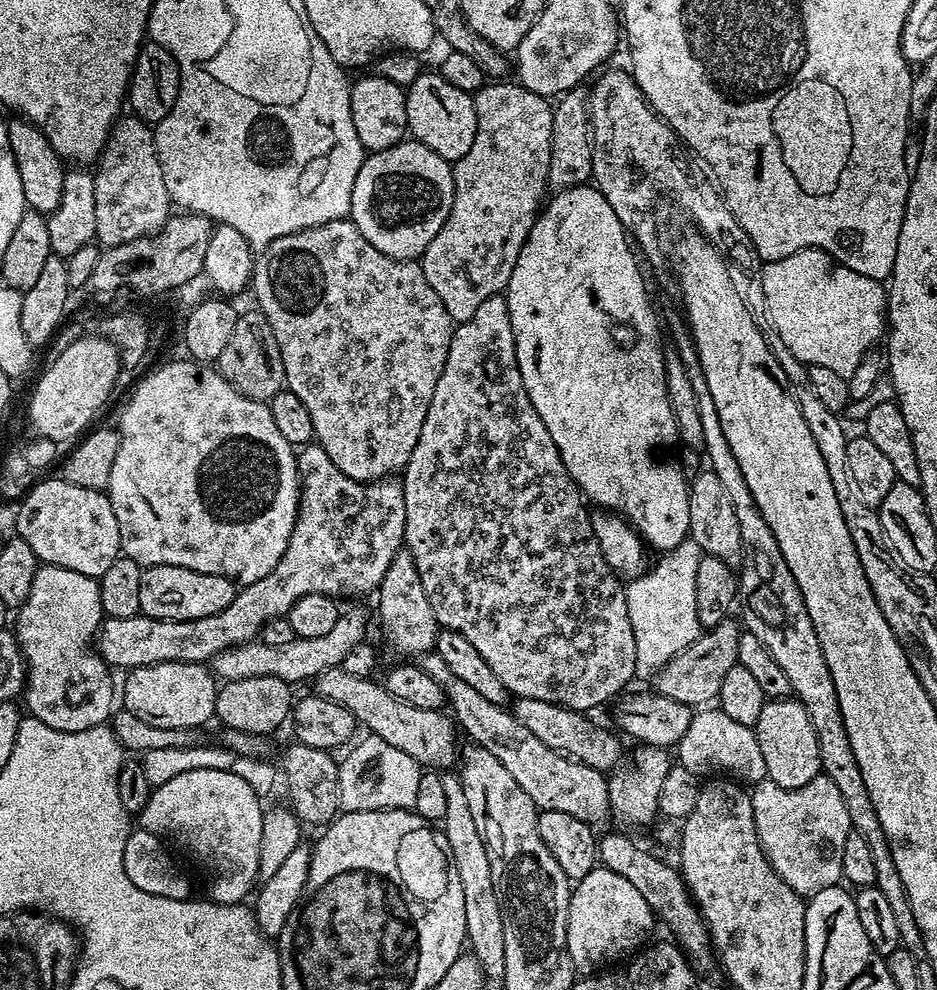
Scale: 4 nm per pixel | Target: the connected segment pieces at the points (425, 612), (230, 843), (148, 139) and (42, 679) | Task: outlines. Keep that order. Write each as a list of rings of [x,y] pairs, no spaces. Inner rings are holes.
[[[408,551],[394,554],[394,562],[390,562],[390,570],[386,570],[386,578],[380,583],[379,596],[380,626],[389,646],[400,658],[419,658],[435,649],[436,635],[442,629],[434,618],[434,610],[430,610],[430,598],[426,598],[422,578],[418,578],[418,566],[414,566],[414,558]]]
[[[194,769],[162,782],[153,787],[146,806],[138,814],[138,824],[155,836],[172,839],[212,875],[207,895],[215,904],[242,904],[258,884],[258,846],[262,846],[265,809],[232,804],[228,780],[230,772],[226,769]]]
[[[121,115],[112,125],[108,143],[94,168],[96,240],[113,248],[143,236],[154,236],[169,215],[170,201],[166,182],[162,179],[153,129],[134,115]]]
[[[40,564],[37,567],[26,602],[22,602],[19,608],[15,609],[14,635],[20,653],[24,655],[26,669],[22,700],[28,703],[27,711],[30,715],[46,722],[46,726],[63,732],[90,730],[105,723],[113,715],[111,676],[113,673],[109,664],[100,657],[99,651],[94,647],[98,640],[100,625],[105,619],[97,577],[78,574],[78,570],[66,570],[53,564]]]

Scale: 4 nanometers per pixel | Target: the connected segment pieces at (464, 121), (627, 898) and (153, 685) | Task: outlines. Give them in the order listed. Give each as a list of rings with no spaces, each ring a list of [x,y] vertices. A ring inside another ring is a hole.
[[[424,70],[412,84],[407,85],[404,97],[411,139],[430,146],[434,154],[449,162],[460,160],[470,151],[476,133],[476,111],[469,93],[458,90],[458,86],[450,86],[439,71]]]
[[[603,866],[593,868],[590,874],[575,881],[568,911],[566,942],[577,973],[595,973],[635,953],[649,939],[652,920],[654,924],[654,913],[646,898],[622,874],[614,874],[614,870]]]
[[[162,662],[151,664],[145,668],[134,668],[127,673],[124,680],[123,707],[130,714],[142,718],[142,722],[150,722],[150,726],[163,728],[194,728],[203,729],[202,726],[216,714],[216,690],[218,680],[204,664],[191,664],[190,662]]]

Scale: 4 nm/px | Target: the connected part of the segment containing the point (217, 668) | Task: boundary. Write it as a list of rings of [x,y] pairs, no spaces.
[[[356,608],[353,612],[348,610],[341,611],[338,623],[329,630],[328,633],[322,634],[318,638],[295,639],[290,642],[290,646],[266,646],[259,642],[251,644],[238,644],[234,648],[228,648],[225,652],[220,652],[211,661],[210,668],[213,673],[221,681],[225,680],[241,680],[242,678],[262,678],[263,676],[277,676],[279,680],[284,680],[290,686],[296,686],[299,680],[315,678],[326,670],[341,667],[346,658],[346,654],[350,654],[350,650],[354,650],[354,646],[365,643],[368,632],[368,620],[364,617],[364,612],[360,608]]]

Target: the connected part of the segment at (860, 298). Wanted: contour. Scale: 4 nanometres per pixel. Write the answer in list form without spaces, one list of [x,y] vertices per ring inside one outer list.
[[[821,248],[798,250],[798,254],[790,254],[790,258],[769,260],[760,272],[760,292],[764,295],[764,308],[768,311],[767,323],[778,330],[779,343],[794,354],[805,366],[826,366],[835,373],[852,378],[860,368],[864,355],[876,344],[876,339],[886,332],[886,309],[888,297],[883,283],[874,278],[866,278],[866,274],[858,274],[858,270],[850,270],[840,264]]]

